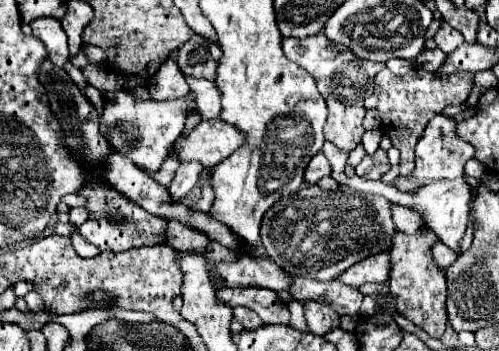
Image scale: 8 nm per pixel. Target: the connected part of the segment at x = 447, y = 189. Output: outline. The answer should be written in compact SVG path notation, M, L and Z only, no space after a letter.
M325 141L322 147L322 152L327 157L332 168L332 177L340 184L348 187L353 187L357 191L363 191L363 193L375 193L375 195L383 195L387 199L391 199L391 203L397 203L397 205L403 205L403 207L409 207L413 211L417 211L425 225L437 235L437 239L447 245L449 249L453 249L455 253L461 253L461 247L459 247L459 241L463 239L465 235L465 229L467 229L467 219L469 219L469 197L471 197L471 187L465 183L465 177L459 177L459 179L443 179L439 183L427 183L423 187L419 187L417 193L403 193L399 191L395 185L389 185L389 183L383 183L383 181L369 181L369 179L361 179L361 177L347 177L344 173L345 161L347 160L349 153L335 147L335 145L329 141Z

